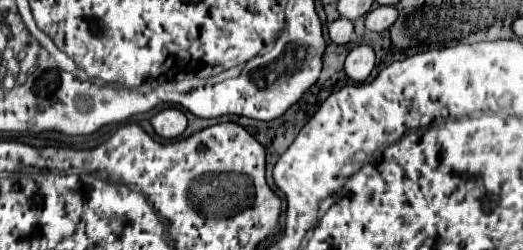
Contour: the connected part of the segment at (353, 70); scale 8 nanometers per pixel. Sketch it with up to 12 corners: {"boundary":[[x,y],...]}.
{"boundary":[[359,45],[345,59],[351,81],[363,83],[375,67],[375,53]]}

